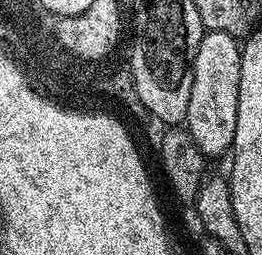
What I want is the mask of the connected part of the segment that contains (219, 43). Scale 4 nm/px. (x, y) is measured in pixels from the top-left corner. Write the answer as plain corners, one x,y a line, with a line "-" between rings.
206,31
199,42
199,50
193,63
193,81
191,82
191,102
187,102
187,114
183,121
191,138
195,138
195,146
206,158
221,156
230,151
235,138
235,122
239,122
239,70
241,69
241,49
238,37
226,32

